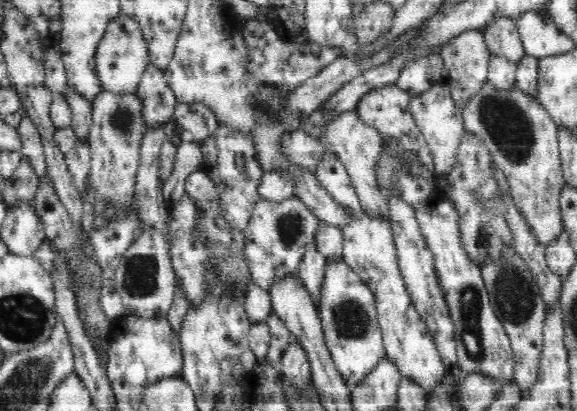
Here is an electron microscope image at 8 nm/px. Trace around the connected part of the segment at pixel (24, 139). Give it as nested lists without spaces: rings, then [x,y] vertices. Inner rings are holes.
[[[22,107],[19,112],[21,112],[21,123],[16,130],[21,138],[21,155],[31,164],[39,179],[45,178],[48,173],[47,159],[44,155],[41,134]]]

